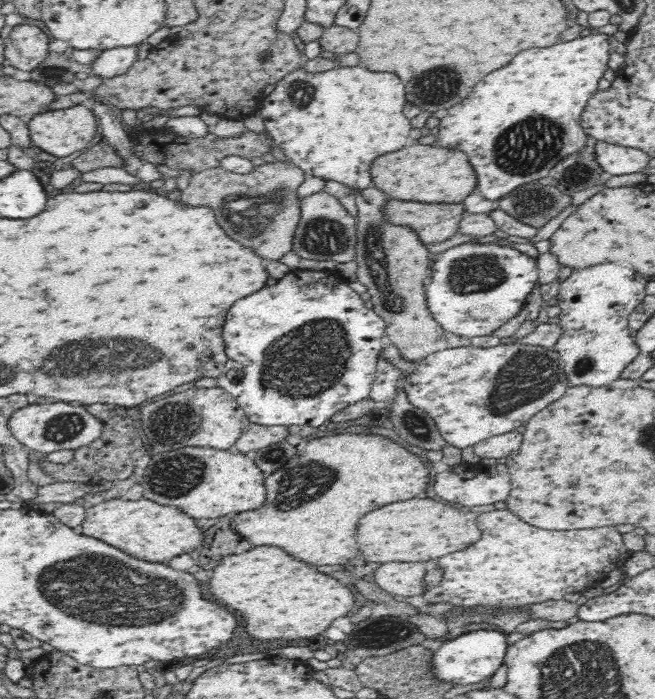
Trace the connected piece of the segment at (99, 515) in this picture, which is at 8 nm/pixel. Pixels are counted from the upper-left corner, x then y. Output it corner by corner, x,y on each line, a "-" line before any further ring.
120,498
104,501
98,505
87,505
82,535
98,539
128,556
146,562
167,563
174,556
188,554
202,544
202,532
190,516
180,512
179,508
162,506
157,502
140,500
122,500

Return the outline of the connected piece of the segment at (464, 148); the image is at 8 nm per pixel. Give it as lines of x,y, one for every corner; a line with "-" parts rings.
594,32
586,38
556,44
552,48
520,52
510,64
506,64
506,68
498,68
484,76
460,104
440,113
439,132
434,144
468,155
478,178
476,192
488,200
498,200
522,184
541,182
556,163
582,148
588,139
579,123
580,114
590,95
598,89
596,84
608,66
610,49
607,39
611,36

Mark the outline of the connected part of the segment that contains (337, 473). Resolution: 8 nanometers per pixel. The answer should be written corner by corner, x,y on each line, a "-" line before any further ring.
338,434
318,438
310,440
294,458
290,458
286,466
266,476
264,504
257,509
231,515
230,525
234,534
248,541
253,548
278,546
294,560
314,566
344,564
358,554
356,534
364,514
392,502
418,497
426,490
428,482
428,470
420,458
390,439
366,434

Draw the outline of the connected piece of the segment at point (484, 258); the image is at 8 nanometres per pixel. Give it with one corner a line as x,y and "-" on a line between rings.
463,243
448,249
442,254
432,256
433,264
432,282
426,287
426,302
436,322
444,330
458,336
468,338
472,336
488,336
504,322
510,320
527,304
526,296
532,292
534,284
539,280
539,272
534,258
528,257
513,247
502,247
491,244

